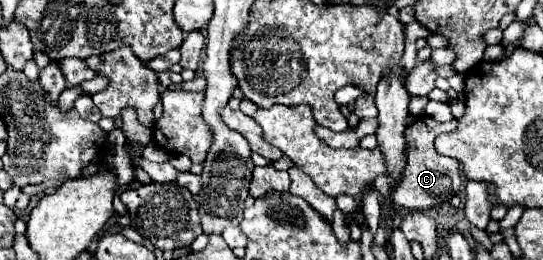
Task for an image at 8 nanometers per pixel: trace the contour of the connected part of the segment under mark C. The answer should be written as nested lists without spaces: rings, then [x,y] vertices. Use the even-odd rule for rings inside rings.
[[[421,115],[417,117],[405,131],[407,137],[407,153],[405,153],[405,169],[401,173],[401,179],[393,185],[391,175],[379,175],[373,181],[373,187],[379,191],[381,197],[391,199],[395,205],[411,209],[411,211],[425,211],[431,209],[439,203],[451,201],[453,195],[459,193],[461,183],[463,183],[463,175],[459,171],[459,161],[451,159],[451,157],[443,157],[435,151],[435,137],[441,133],[451,133],[457,129],[457,121],[449,121],[449,123],[439,123],[429,115]]]

